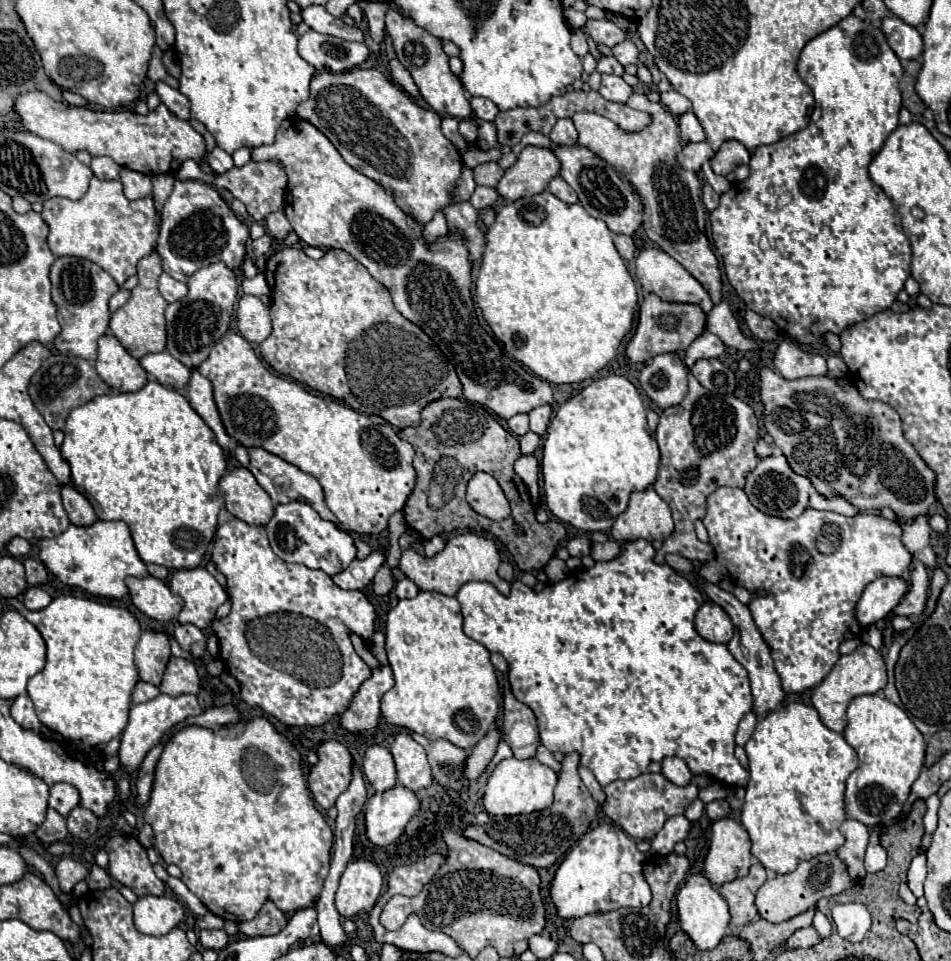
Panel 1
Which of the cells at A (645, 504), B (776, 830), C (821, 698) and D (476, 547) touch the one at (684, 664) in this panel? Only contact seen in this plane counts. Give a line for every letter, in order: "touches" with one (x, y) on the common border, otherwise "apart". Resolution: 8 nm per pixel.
A: touches (636, 539)
B: touches (748, 778)
C: apart
D: touches (490, 583)

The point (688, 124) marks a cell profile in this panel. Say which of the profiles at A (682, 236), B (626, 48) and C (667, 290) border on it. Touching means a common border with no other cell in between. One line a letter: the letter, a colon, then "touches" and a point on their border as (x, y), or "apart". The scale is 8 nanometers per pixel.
A: touches (679, 130)
B: apart
C: apart

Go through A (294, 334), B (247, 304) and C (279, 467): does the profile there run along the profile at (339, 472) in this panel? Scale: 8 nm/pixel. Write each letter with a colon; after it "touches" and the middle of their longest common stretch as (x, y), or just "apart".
A: touches (307, 387)
B: touches (246, 339)
C: touches (302, 471)

